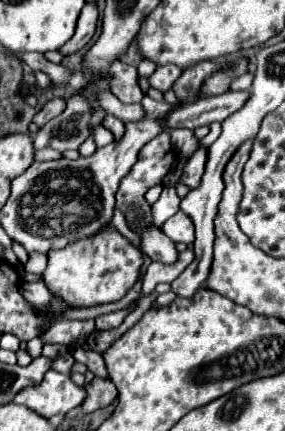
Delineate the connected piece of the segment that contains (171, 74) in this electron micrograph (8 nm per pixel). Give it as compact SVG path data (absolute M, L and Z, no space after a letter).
M166 64L164 68L156 68L156 72L150 76L150 86L160 92L172 90L172 86L180 78L180 74L182 74L180 68L176 68L174 64Z

